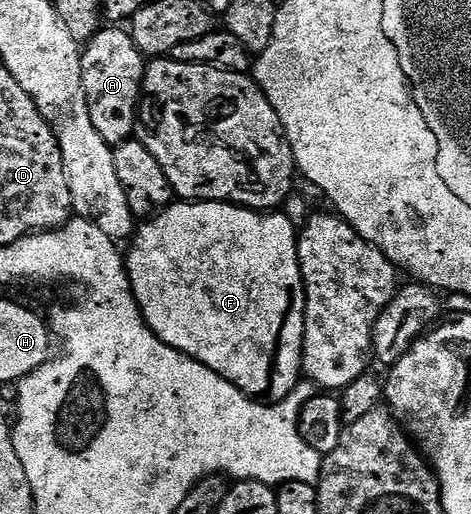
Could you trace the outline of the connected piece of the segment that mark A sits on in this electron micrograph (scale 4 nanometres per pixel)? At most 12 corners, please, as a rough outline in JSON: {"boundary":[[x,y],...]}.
{"boundary":[[126,29],[86,43],[81,76],[93,128],[132,141],[145,69]]}

